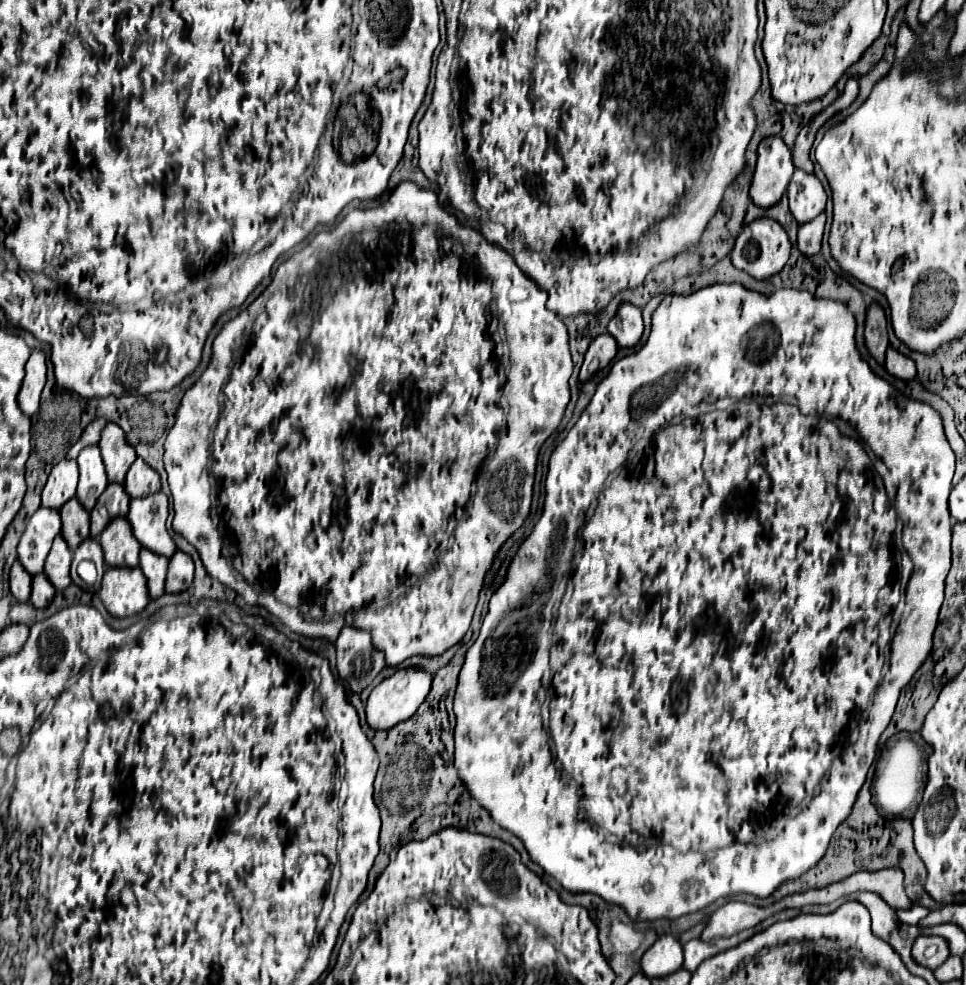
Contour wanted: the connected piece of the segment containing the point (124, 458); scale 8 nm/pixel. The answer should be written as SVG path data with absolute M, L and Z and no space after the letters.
M107 423L99 441L101 457L111 483L123 483L129 467L137 459L135 449L125 441L125 433L119 425Z

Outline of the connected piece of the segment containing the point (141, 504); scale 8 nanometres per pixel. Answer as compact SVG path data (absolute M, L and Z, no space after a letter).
M155 493L141 499L131 499L131 509L127 515L133 535L143 549L149 549L155 555L163 555L171 559L177 551L165 521L167 521L167 497L163 493Z

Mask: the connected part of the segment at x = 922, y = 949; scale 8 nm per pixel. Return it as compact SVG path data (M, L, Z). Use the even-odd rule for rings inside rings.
M919 937L913 943L911 955L915 959L915 963L927 967L927 969L937 969L941 963L947 961L949 957L949 947L947 941L941 937Z

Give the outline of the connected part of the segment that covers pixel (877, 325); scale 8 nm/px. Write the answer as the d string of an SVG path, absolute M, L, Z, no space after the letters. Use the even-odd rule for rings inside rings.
M873 303L867 311L867 323L865 323L865 343L871 353L871 357L883 365L885 363L885 351L889 347L887 339L887 317L885 311Z

